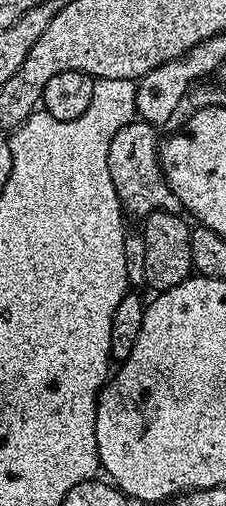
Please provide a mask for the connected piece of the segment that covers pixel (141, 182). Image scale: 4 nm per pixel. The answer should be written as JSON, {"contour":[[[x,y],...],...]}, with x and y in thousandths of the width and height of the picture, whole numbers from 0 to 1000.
{"contour":[[[593,237],[527,253],[527,261],[509,261],[509,277],[491,277],[491,292],[473,300],[473,332],[491,332],[491,364],[509,364],[535,413],[558,425],[637,427],[686,419],[805,421],[810,409],[792,387],[757,379],[712,338],[695,265],[704,265],[699,251],[673,249],[664,241]]]}

